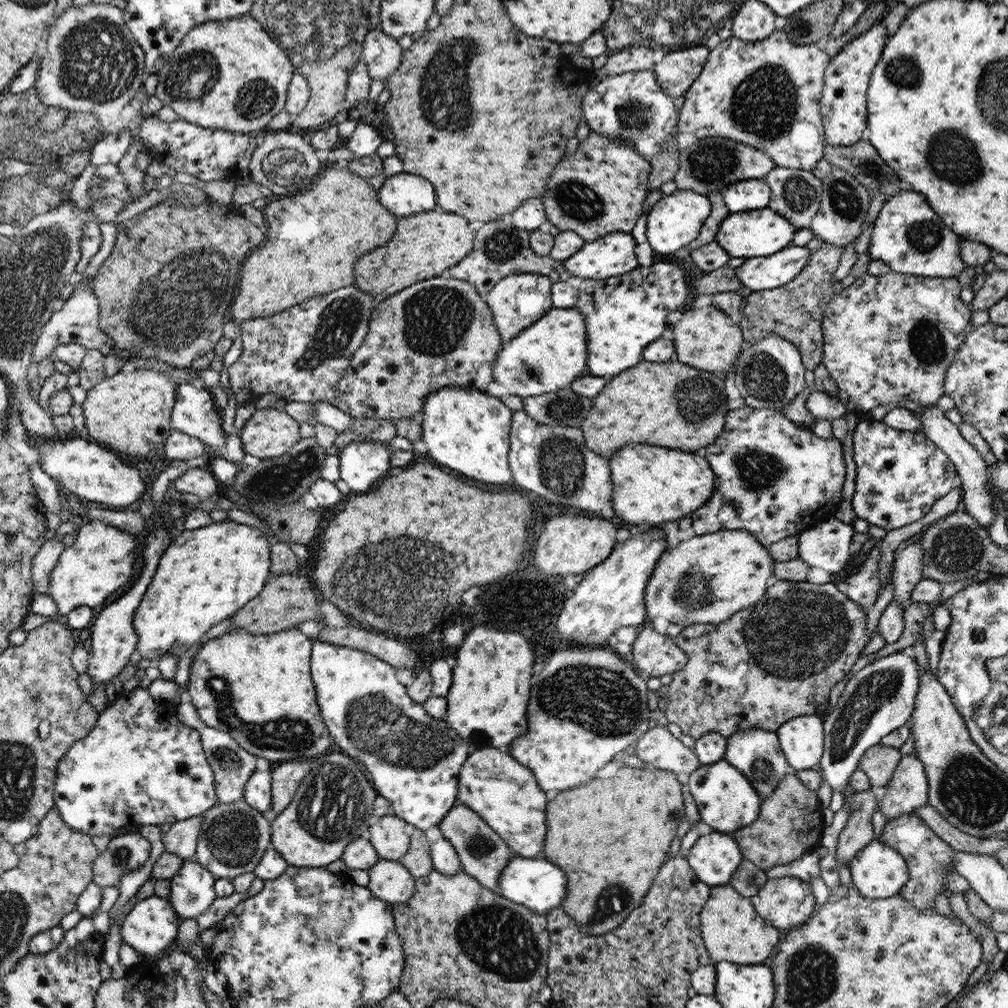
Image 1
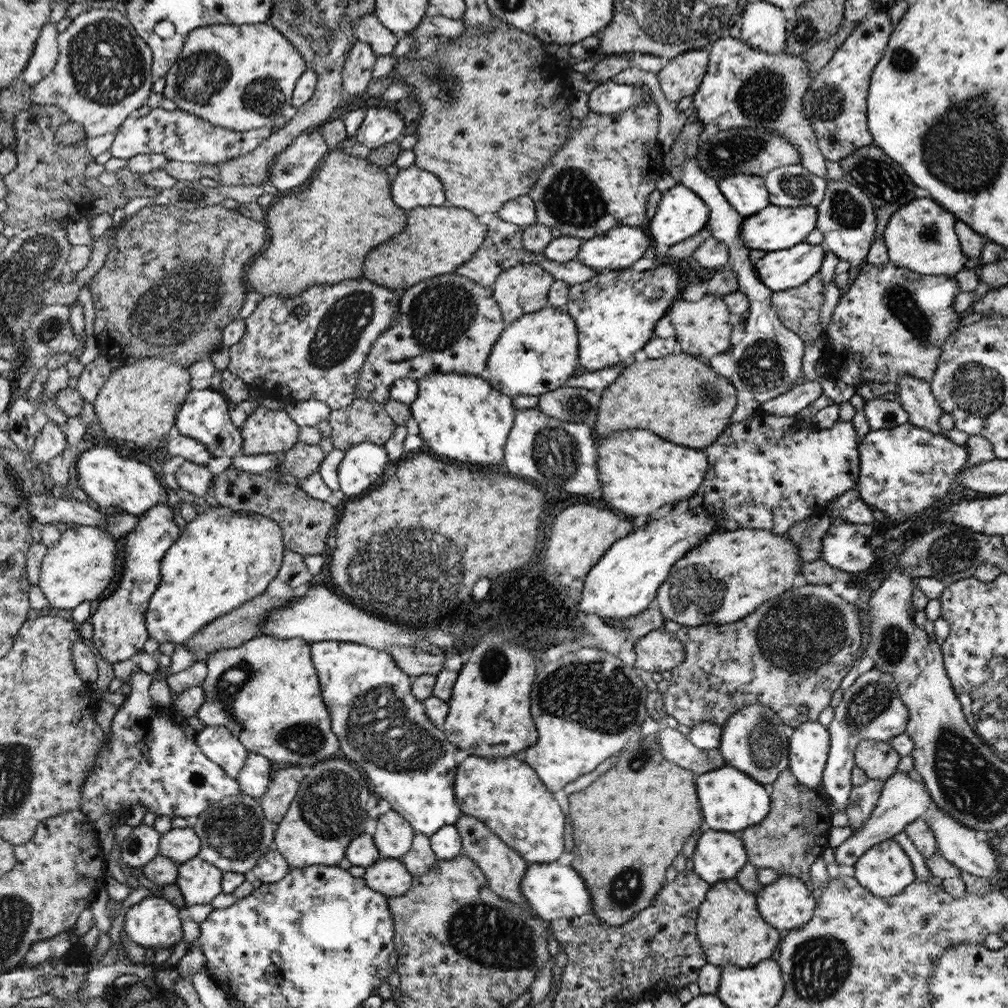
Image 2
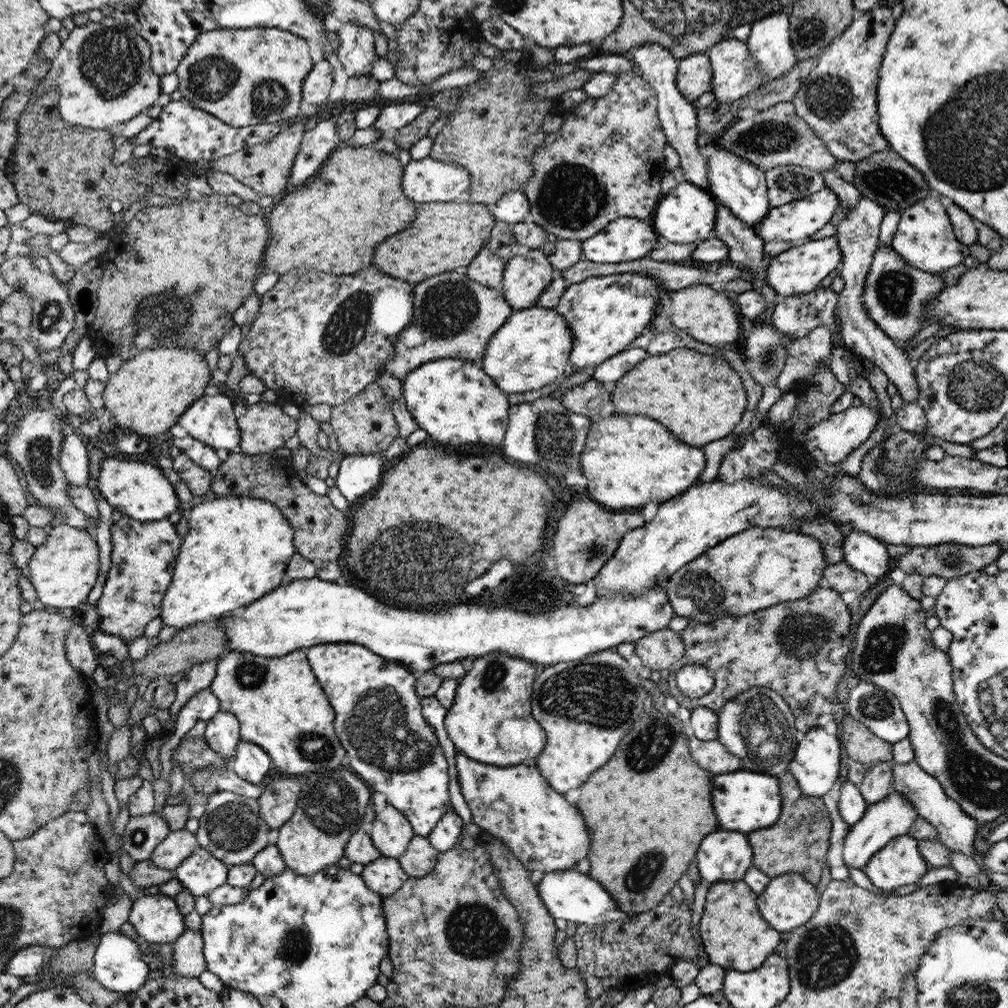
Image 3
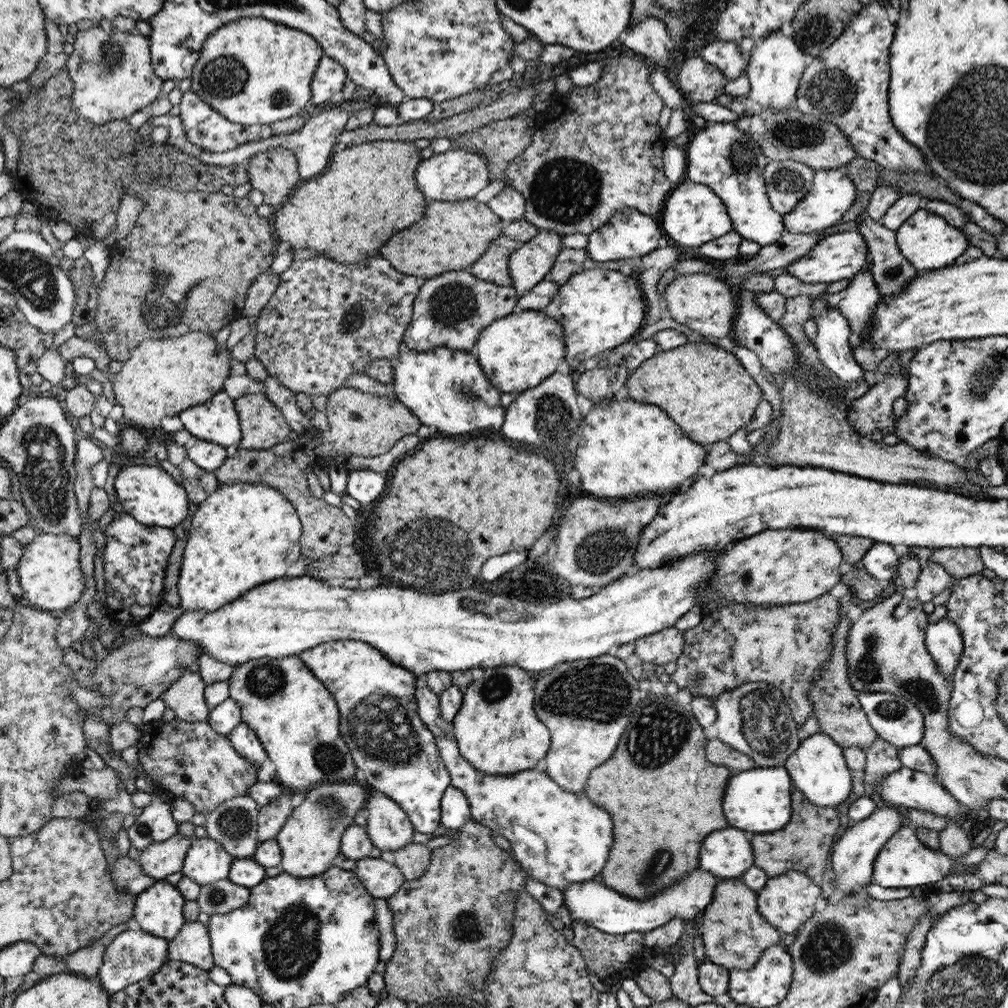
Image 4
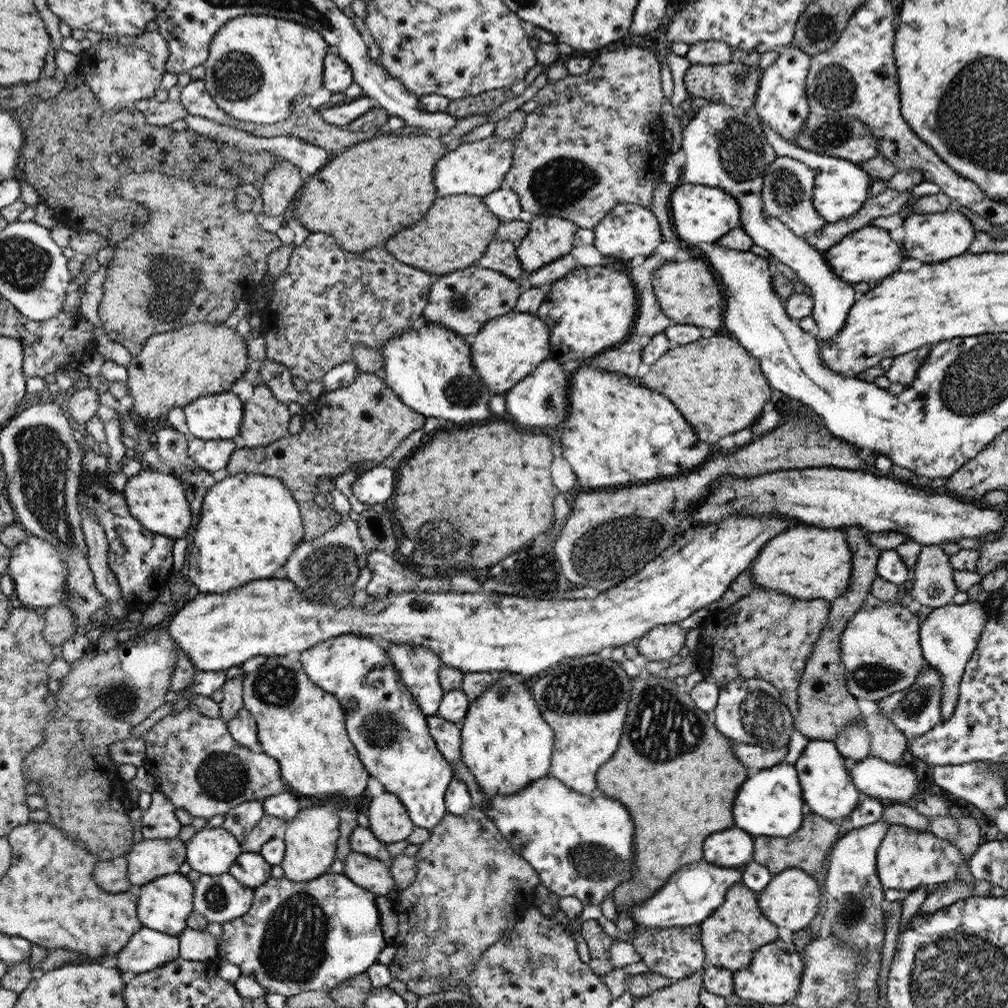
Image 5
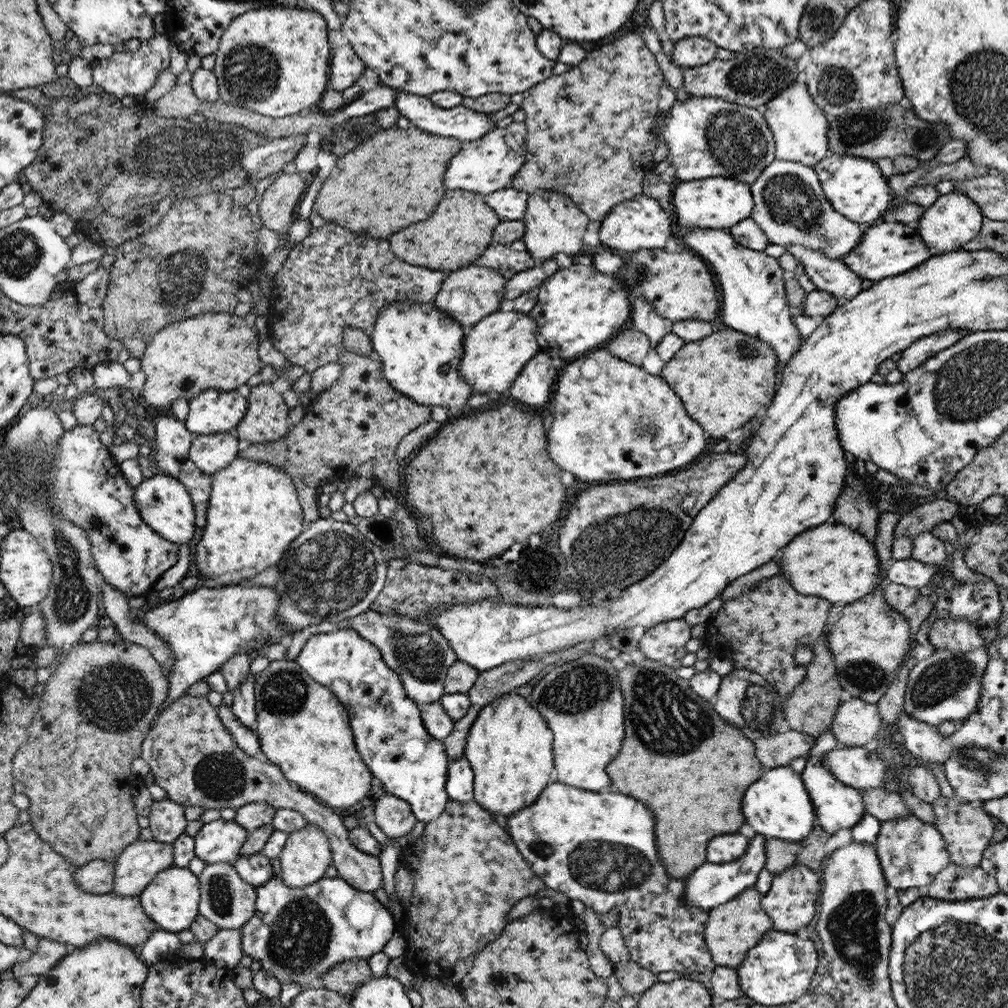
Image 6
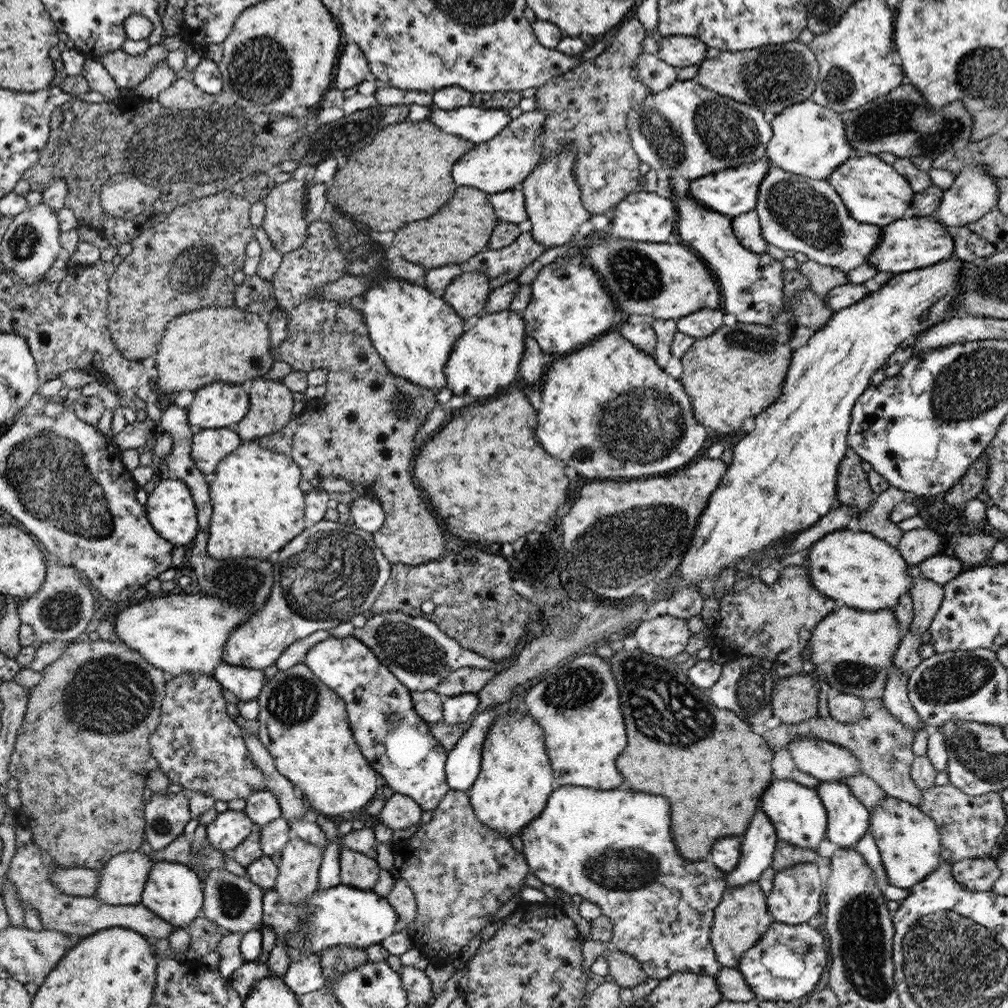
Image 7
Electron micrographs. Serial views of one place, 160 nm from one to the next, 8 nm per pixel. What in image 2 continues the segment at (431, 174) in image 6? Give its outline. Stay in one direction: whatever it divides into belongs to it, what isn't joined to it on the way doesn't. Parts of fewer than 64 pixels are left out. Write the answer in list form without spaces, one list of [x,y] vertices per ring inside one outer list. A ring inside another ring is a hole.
[[[341,149],[340,151],[329,151],[321,162],[321,165],[317,168],[317,171],[311,178],[310,184],[304,188],[304,190],[298,191],[294,194],[289,194],[283,196],[277,196],[275,201],[270,204],[270,206],[265,209],[264,221],[268,225],[268,230],[271,231],[271,241],[268,242],[267,249],[264,250],[264,254],[260,254],[252,266],[248,267],[247,280],[248,287],[250,291],[256,291],[260,295],[259,301],[262,301],[266,297],[272,297],[274,295],[284,295],[284,297],[298,297],[304,290],[312,286],[328,284],[336,285],[343,281],[348,281],[348,279],[358,278],[363,276],[364,269],[364,256],[378,244],[390,240],[394,234],[402,233],[402,230],[406,228],[407,224],[407,213],[400,207],[398,203],[394,201],[392,197],[392,186],[388,179],[388,174],[386,173],[384,167],[376,166],[375,163],[368,162],[367,159],[362,159],[360,157],[351,157],[349,154],[344,153]]]

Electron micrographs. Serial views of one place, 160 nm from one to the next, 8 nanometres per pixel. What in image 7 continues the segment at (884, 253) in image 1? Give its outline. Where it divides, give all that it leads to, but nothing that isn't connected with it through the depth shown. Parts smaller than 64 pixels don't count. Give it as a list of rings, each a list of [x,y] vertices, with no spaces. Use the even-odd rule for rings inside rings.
[[[965,166],[955,177],[954,184],[943,192],[941,203],[933,214],[936,222],[948,228],[966,226],[980,220],[997,206],[997,184],[995,176],[983,170],[983,166]]]

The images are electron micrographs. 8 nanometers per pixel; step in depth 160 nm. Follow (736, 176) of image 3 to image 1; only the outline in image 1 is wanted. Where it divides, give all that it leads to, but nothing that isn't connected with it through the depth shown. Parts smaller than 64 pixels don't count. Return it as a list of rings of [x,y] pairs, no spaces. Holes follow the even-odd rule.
[[[764,178],[738,181],[727,186],[723,199],[730,213],[763,209],[769,205],[771,188]]]

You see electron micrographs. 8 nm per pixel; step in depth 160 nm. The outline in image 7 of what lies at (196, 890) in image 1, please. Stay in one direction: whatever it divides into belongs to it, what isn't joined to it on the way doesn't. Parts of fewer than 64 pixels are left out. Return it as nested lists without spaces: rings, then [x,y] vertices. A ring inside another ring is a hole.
[[[226,810],[210,822],[206,828],[207,840],[212,847],[222,852],[236,849],[243,844],[256,829],[251,817],[244,811]]]

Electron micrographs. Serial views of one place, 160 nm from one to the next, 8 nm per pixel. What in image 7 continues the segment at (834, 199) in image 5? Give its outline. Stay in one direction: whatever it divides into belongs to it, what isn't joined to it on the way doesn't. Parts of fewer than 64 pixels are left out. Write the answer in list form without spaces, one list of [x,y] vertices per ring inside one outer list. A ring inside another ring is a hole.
[[[859,154],[842,162],[827,181],[844,201],[852,218],[868,225],[886,226],[907,216],[916,192],[894,167],[875,154]]]

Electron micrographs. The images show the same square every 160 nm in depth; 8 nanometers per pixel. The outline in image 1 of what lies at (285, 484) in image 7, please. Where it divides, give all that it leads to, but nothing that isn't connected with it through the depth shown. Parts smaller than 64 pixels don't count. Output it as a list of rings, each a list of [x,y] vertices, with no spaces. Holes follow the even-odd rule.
[[[229,518],[212,521],[208,526],[196,530],[179,531],[161,557],[142,604],[135,610],[134,627],[138,631],[139,642],[136,649],[139,650],[139,656],[149,663],[156,662],[164,654],[180,657],[199,644],[212,626],[238,613],[262,592],[262,586],[266,585],[266,580],[271,575],[271,545],[263,530]]]

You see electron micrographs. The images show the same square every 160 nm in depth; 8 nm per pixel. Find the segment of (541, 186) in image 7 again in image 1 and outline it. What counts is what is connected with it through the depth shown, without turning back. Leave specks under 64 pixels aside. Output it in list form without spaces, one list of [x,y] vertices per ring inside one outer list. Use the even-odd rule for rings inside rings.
[[[512,274],[501,278],[491,293],[484,294],[488,302],[492,302],[492,310],[496,310],[496,326],[500,326],[502,342],[510,342],[517,334],[535,325],[544,314],[554,306],[551,303],[551,288],[554,284],[548,275]]]

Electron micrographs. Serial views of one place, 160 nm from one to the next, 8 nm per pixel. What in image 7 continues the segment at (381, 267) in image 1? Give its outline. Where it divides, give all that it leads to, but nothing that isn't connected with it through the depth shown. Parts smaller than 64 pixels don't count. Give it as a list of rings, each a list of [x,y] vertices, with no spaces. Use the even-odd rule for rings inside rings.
[[[460,188],[456,190],[456,198],[452,198],[452,202],[448,202],[448,206],[444,206],[444,210],[440,210],[440,214],[434,214],[428,220],[420,220],[420,222],[412,222],[408,226],[404,226],[404,230],[398,230],[394,236],[393,245],[400,254],[408,261],[418,264],[426,269],[438,268],[446,265],[458,265],[462,262],[470,260],[476,254],[488,248],[492,236],[492,230],[496,228],[496,213],[490,201],[490,195],[483,190],[476,188]]]

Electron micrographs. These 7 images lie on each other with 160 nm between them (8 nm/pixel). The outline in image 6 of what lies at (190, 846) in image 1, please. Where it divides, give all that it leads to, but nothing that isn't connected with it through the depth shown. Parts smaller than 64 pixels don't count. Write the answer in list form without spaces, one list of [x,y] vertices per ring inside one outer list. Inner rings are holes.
[[[149,837],[134,842],[117,858],[112,893],[116,896],[139,896],[151,881],[175,862],[173,844],[156,842]]]

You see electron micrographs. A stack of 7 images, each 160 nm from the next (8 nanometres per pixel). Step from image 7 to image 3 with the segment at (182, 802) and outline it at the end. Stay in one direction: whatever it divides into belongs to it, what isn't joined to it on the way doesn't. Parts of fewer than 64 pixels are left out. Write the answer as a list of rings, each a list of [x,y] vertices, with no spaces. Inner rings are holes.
[[[155,812],[131,817],[123,835],[123,850],[136,862],[148,860],[170,834],[169,824]]]

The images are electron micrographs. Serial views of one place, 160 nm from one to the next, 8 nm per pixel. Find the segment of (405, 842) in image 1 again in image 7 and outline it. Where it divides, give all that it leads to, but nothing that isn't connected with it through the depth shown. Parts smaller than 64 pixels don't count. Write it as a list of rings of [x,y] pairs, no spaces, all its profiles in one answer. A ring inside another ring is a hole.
[[[404,794],[394,795],[390,799],[384,800],[377,807],[377,821],[382,822],[392,831],[404,830],[418,824],[422,816],[422,807],[414,799]]]

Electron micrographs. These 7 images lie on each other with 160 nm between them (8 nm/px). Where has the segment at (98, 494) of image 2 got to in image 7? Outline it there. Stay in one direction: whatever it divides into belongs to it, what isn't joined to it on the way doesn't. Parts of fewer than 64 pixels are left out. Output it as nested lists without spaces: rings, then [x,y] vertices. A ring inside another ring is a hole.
[[[171,477],[162,479],[159,484],[148,493],[146,508],[151,517],[151,525],[158,530],[158,533],[168,542],[176,543],[177,546],[184,546],[199,534],[199,522],[196,522],[197,503],[191,494],[190,487],[187,483],[180,481],[178,478]]]

